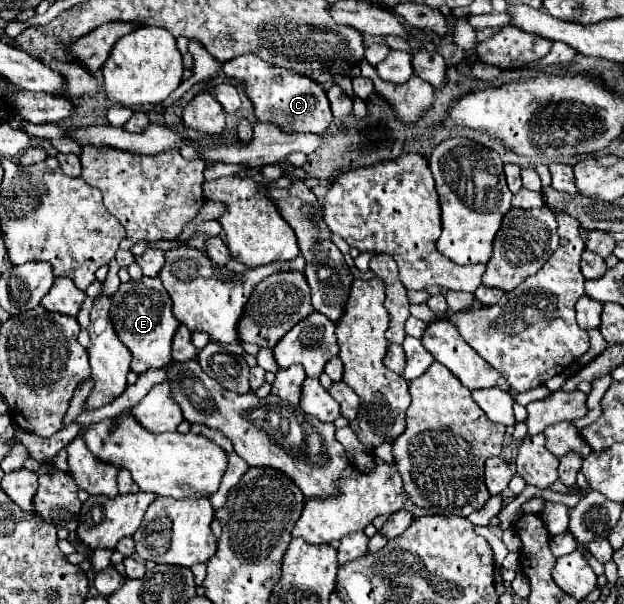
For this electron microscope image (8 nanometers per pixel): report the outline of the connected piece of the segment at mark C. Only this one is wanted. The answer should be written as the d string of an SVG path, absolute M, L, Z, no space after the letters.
M244 54L224 62L222 72L228 78L234 78L242 84L246 96L252 102L256 122L274 124L282 132L294 130L294 132L314 132L314 134L322 134L332 122L332 112L328 110L330 104L324 88L312 78L308 78L306 74L270 66L254 54Z

